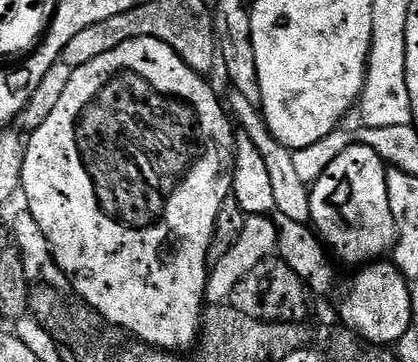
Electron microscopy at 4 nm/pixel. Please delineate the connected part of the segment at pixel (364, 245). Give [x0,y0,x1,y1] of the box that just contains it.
[311,144,397,268]

